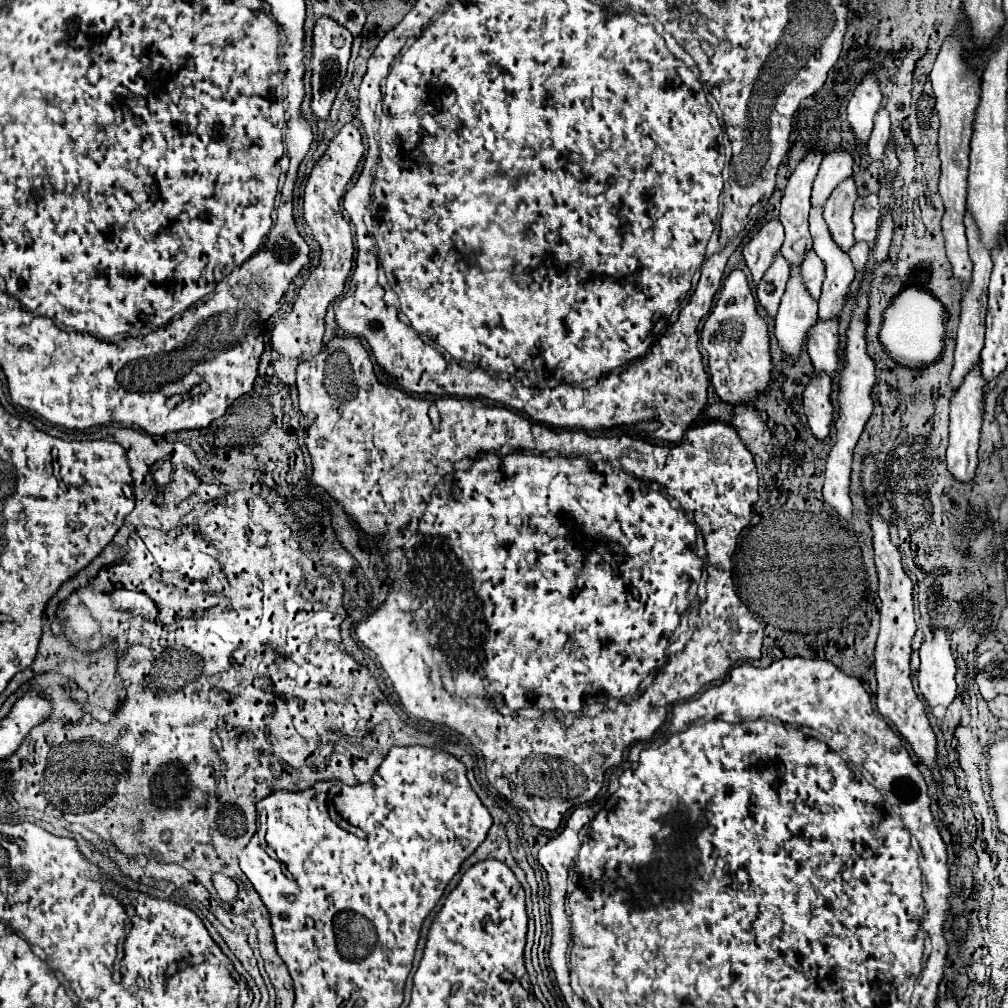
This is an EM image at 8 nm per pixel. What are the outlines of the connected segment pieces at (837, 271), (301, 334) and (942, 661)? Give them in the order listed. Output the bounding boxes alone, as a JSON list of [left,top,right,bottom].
[[809,208,855,320],[271,124,363,360],[919,626,955,708]]

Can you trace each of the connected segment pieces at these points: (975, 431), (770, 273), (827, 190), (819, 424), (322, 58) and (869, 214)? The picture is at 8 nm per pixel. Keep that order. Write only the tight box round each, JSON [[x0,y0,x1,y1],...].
[[947,364,985,482],[757,252,789,316],[811,148,853,206],[803,372,833,440],[311,16,353,120],[853,194,879,244]]

